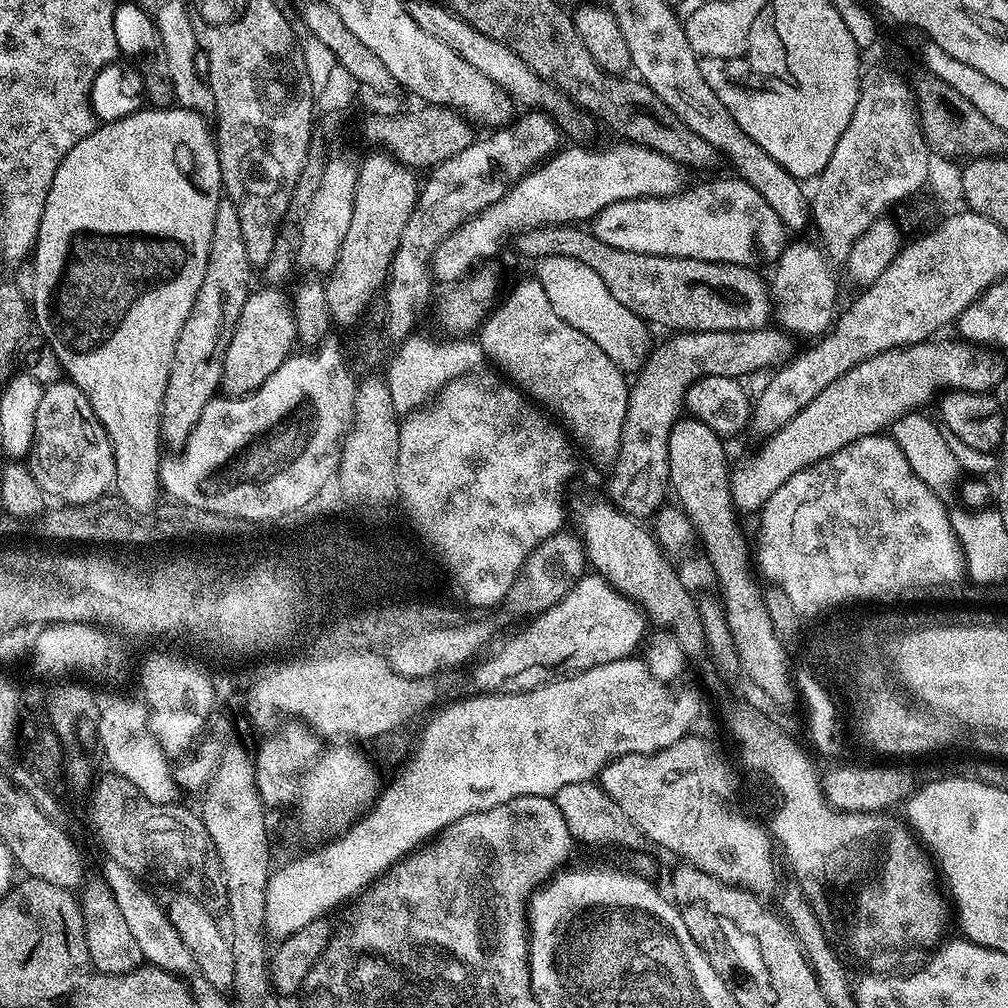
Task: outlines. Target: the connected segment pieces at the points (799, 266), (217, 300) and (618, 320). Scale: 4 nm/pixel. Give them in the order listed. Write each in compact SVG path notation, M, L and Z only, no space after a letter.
M792 244L785 247L771 269L771 307L776 320L785 333L797 332L800 336L819 338L832 327L837 315L836 276L824 256L812 244Z
M221 199L218 214L214 216L214 234L210 244L210 258L206 266L206 278L202 290L198 290L190 318L182 326L178 346L174 350L174 362L164 395L164 414L160 417L160 435L163 443L183 446L194 430L202 410L217 395L224 373L226 346L238 326L238 314L246 306L250 291L248 279L254 275L250 258L246 258L246 242L242 242L242 222L238 222L238 210L230 199Z
M554 256L541 259L535 266L535 275L542 282L542 290L546 290L546 298L550 298L550 306L554 306L558 318L570 322L574 330L582 330L586 338L598 342L621 370L636 370L645 363L650 352L649 325L622 306L594 270L574 258Z

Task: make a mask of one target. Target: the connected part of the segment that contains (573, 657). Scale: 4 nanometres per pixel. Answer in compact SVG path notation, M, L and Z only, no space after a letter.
M599 574L581 576L579 582L553 608L540 613L531 622L532 626L518 636L512 637L503 652L481 674L481 682L488 687L485 689L496 694L529 692L541 688L543 684L549 684L551 680L563 680L565 676L577 675L594 666L629 659L633 655L632 651L640 643L640 647L645 643L646 633L649 631L649 621L646 619L644 609L635 600L624 596L610 581Z

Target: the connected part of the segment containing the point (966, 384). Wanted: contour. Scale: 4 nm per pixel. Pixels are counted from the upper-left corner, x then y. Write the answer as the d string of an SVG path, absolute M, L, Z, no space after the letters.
M959 339L956 340L944 340L941 344L936 344L937 342L925 342L922 344L909 344L907 348L891 348L882 354L878 354L874 358L866 358L866 362L862 362L858 366L854 366L850 370L846 370L846 374L842 374L842 378L834 378L834 382L830 382L830 386L826 386L826 390L822 390L822 394L818 394L818 398L814 398L814 402L810 402L810 406L806 406L797 416L790 418L790 422L786 422L786 426L782 426L778 431L771 433L771 435L765 439L768 441L766 441L765 444L753 454L753 456L744 456L737 462L737 464L735 461L735 463L731 465L730 475L732 478L732 503L736 505L737 509L739 509L741 513L759 513L761 509L763 509L764 503L766 503L766 501L768 501L768 499L770 499L771 496L774 495L776 491L778 491L781 486L783 486L783 484L791 478L791 476L798 474L803 468L808 468L812 464L816 464L819 460L825 460L830 454L834 454L838 450L842 450L850 442L854 442L858 438L874 436L881 430L891 429L892 425L895 424L896 421L901 420L907 412L923 409L925 407L923 404L926 403L932 395L935 397L941 390L955 390L958 388L966 390L967 392L988 392L989 390L992 390L992 387L994 387L995 384L998 383L1004 376L1003 362L994 356L988 357L987 354L984 353L987 351L984 350L976 350L976 353L972 353L971 350L973 351L973 349L971 347L968 347Z

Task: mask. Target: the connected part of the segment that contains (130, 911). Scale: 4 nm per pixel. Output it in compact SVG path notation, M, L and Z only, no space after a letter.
M105 857L102 862L103 877L101 879L121 908L125 923L128 923L133 937L137 939L145 961L151 967L164 969L182 978L194 976L197 971L193 955L186 948L186 944L182 942L182 938L178 936L178 932L174 930L165 907L162 904L159 905L147 888L138 880L140 878L137 873L129 871L128 868L108 857Z

